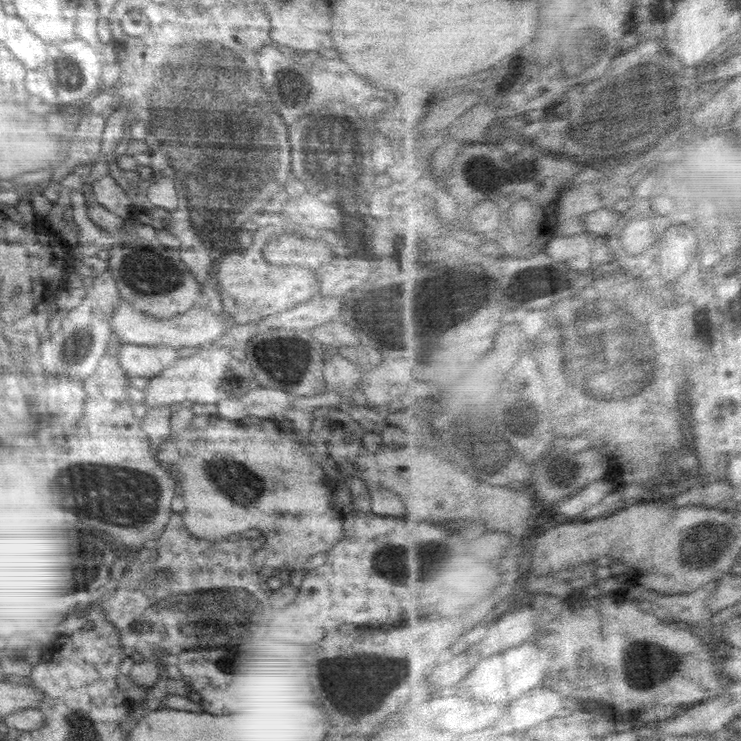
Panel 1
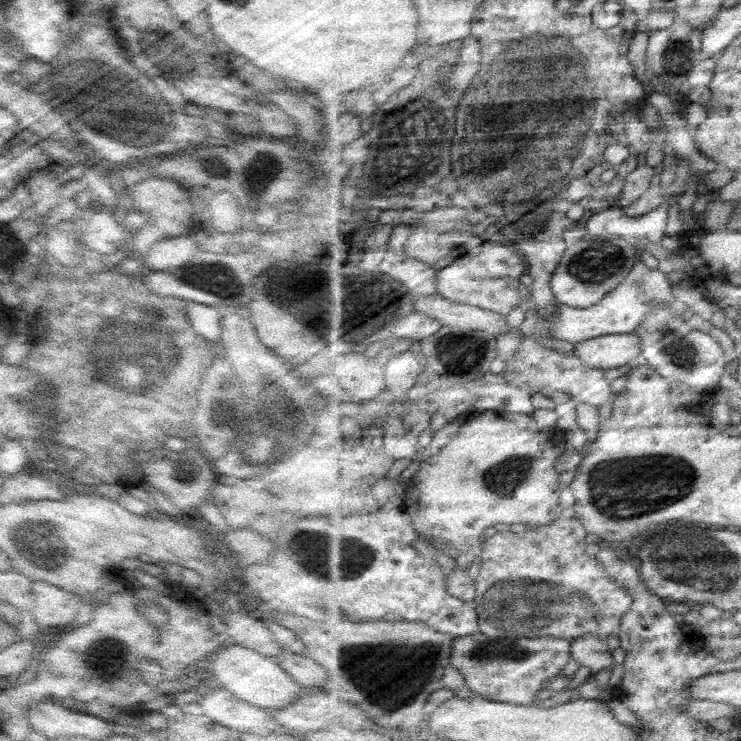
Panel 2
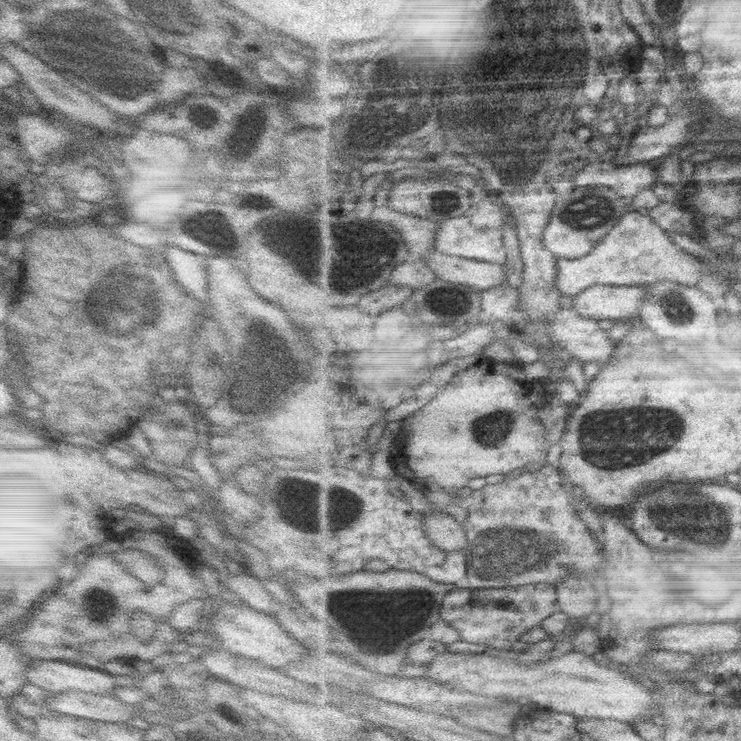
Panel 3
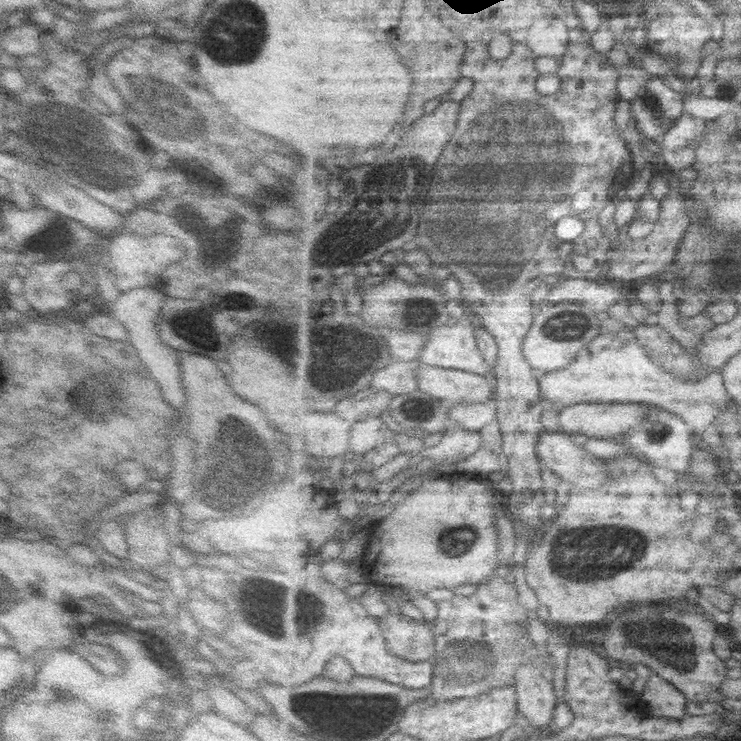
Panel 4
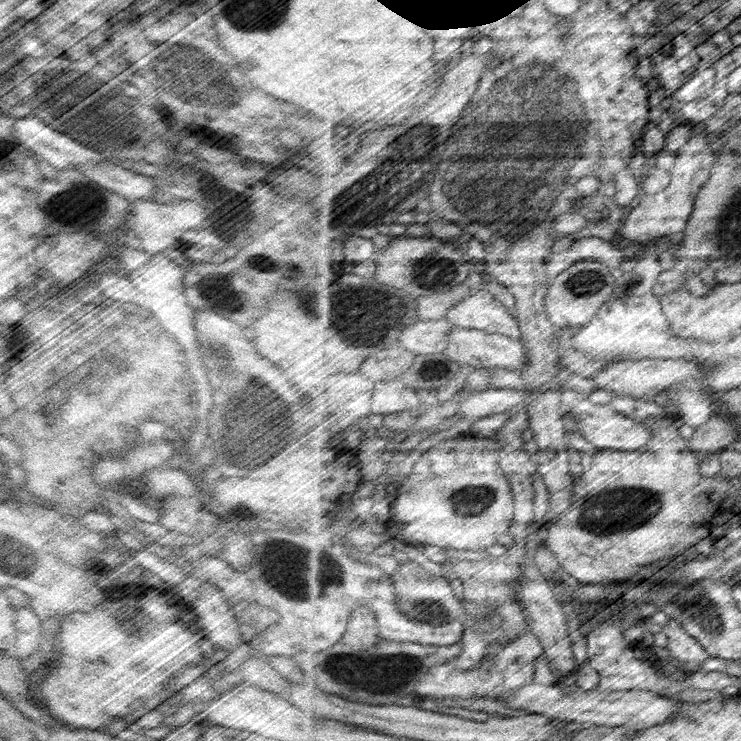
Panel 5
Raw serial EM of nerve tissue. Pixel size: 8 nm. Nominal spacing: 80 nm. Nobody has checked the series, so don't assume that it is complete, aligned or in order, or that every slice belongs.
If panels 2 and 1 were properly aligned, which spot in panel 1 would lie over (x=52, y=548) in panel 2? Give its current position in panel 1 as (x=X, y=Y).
(x=694, y=552)

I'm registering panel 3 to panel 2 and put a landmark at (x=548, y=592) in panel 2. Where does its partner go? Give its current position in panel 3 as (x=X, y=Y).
(x=537, y=543)

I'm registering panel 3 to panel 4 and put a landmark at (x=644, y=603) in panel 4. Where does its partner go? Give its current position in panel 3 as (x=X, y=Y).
(x=677, y=485)

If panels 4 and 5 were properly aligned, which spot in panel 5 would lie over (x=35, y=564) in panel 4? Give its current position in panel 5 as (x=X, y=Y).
(x=58, y=528)

